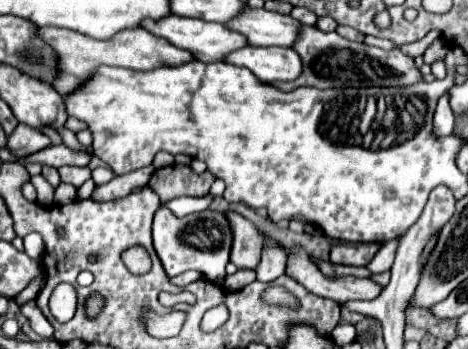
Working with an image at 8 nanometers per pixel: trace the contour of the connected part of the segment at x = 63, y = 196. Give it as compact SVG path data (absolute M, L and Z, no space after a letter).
M61 182L61 184L55 188L55 198L53 198L53 202L59 204L59 206L71 204L71 202L75 202L75 192L77 192L77 188L75 188L73 184L63 184L63 182Z

